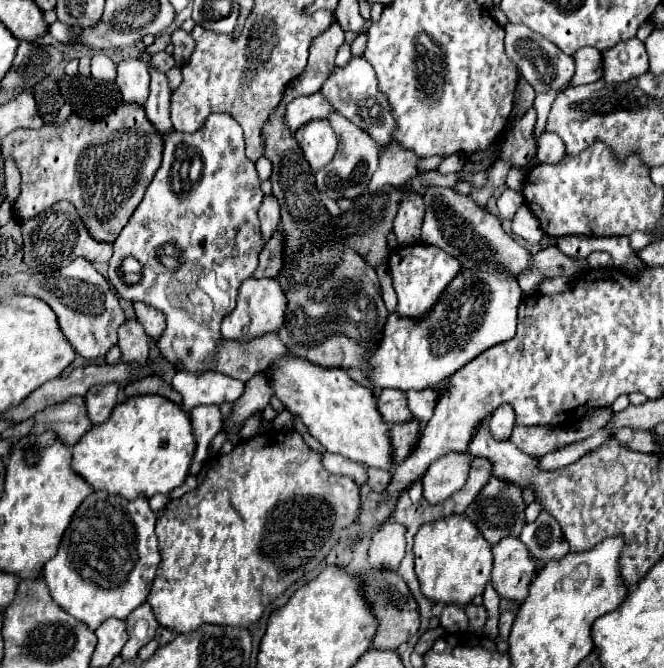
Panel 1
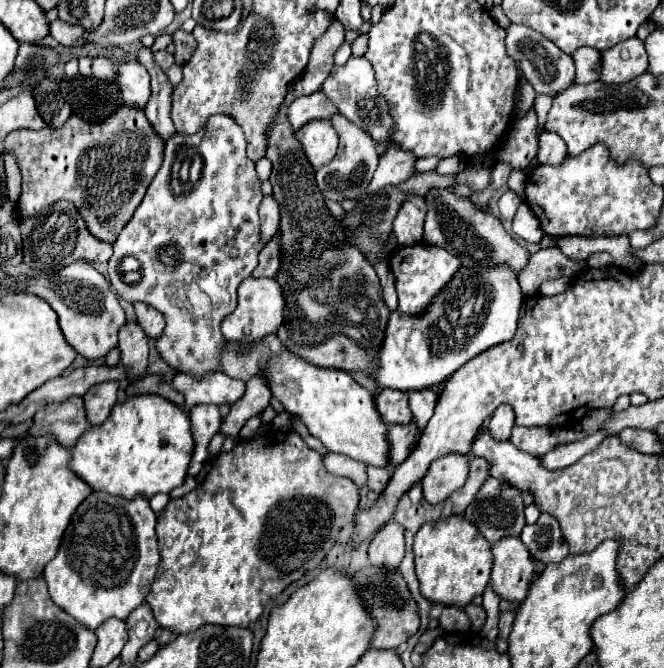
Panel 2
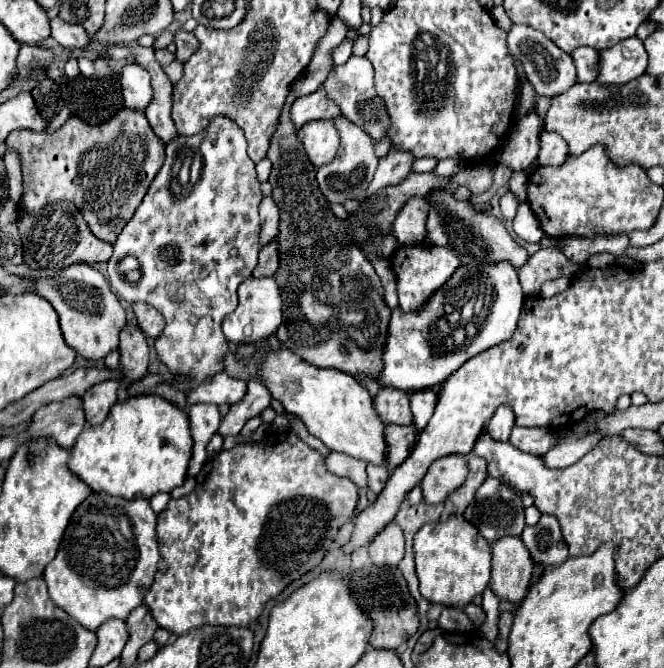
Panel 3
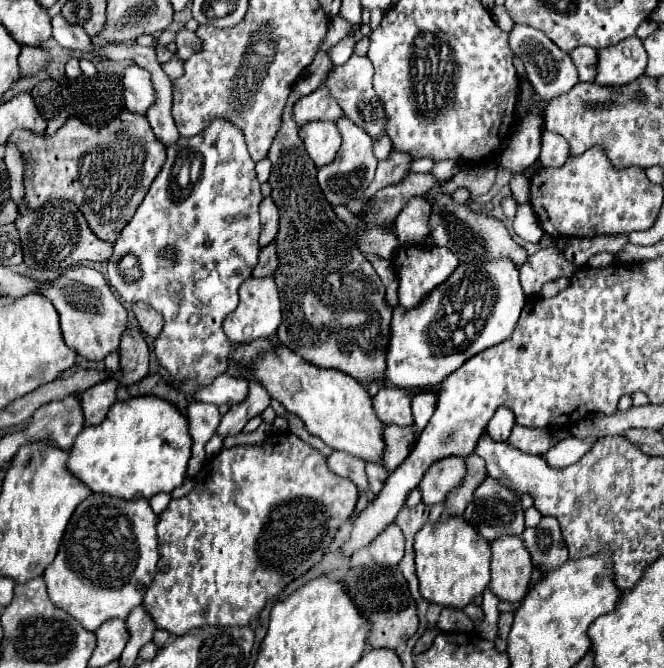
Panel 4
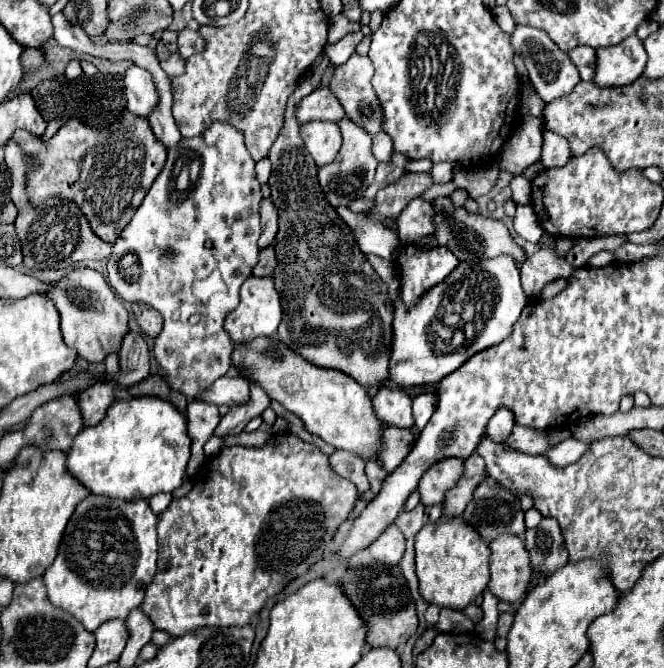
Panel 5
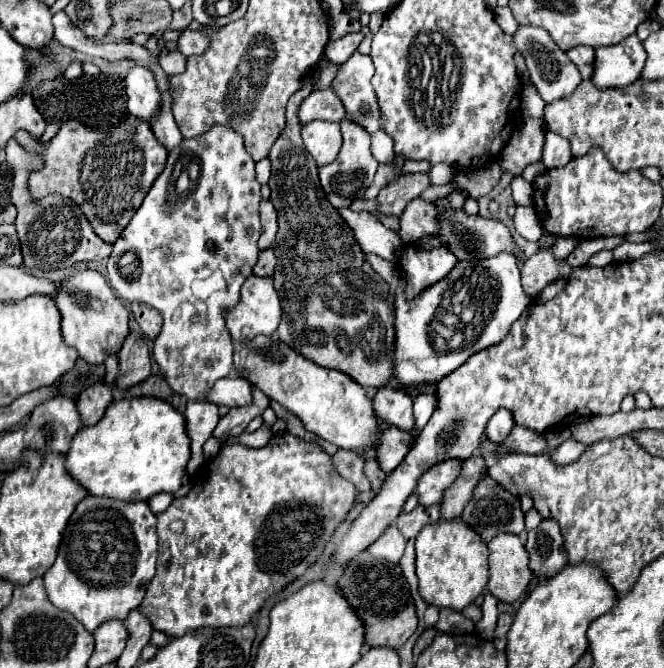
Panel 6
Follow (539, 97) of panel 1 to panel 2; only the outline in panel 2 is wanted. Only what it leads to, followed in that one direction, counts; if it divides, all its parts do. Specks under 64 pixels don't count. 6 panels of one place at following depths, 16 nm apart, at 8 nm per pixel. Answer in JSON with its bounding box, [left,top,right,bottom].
[534,94,556,135]

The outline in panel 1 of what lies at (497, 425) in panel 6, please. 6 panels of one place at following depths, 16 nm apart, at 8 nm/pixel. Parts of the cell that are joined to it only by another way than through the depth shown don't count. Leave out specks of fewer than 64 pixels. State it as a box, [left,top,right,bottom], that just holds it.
[490,404,516,440]

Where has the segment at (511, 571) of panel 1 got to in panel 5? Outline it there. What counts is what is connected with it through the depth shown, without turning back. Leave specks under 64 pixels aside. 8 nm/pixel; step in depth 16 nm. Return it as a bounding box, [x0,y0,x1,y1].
[490,536,532,602]

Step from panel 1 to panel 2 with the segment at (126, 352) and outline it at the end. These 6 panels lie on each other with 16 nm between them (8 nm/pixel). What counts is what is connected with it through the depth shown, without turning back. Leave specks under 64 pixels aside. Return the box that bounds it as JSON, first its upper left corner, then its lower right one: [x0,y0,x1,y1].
[118,322,148,378]

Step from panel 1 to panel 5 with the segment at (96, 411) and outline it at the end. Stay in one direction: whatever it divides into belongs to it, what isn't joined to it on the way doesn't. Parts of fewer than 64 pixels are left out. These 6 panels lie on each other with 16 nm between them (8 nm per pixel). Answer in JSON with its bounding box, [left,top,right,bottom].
[78,380,116,426]

